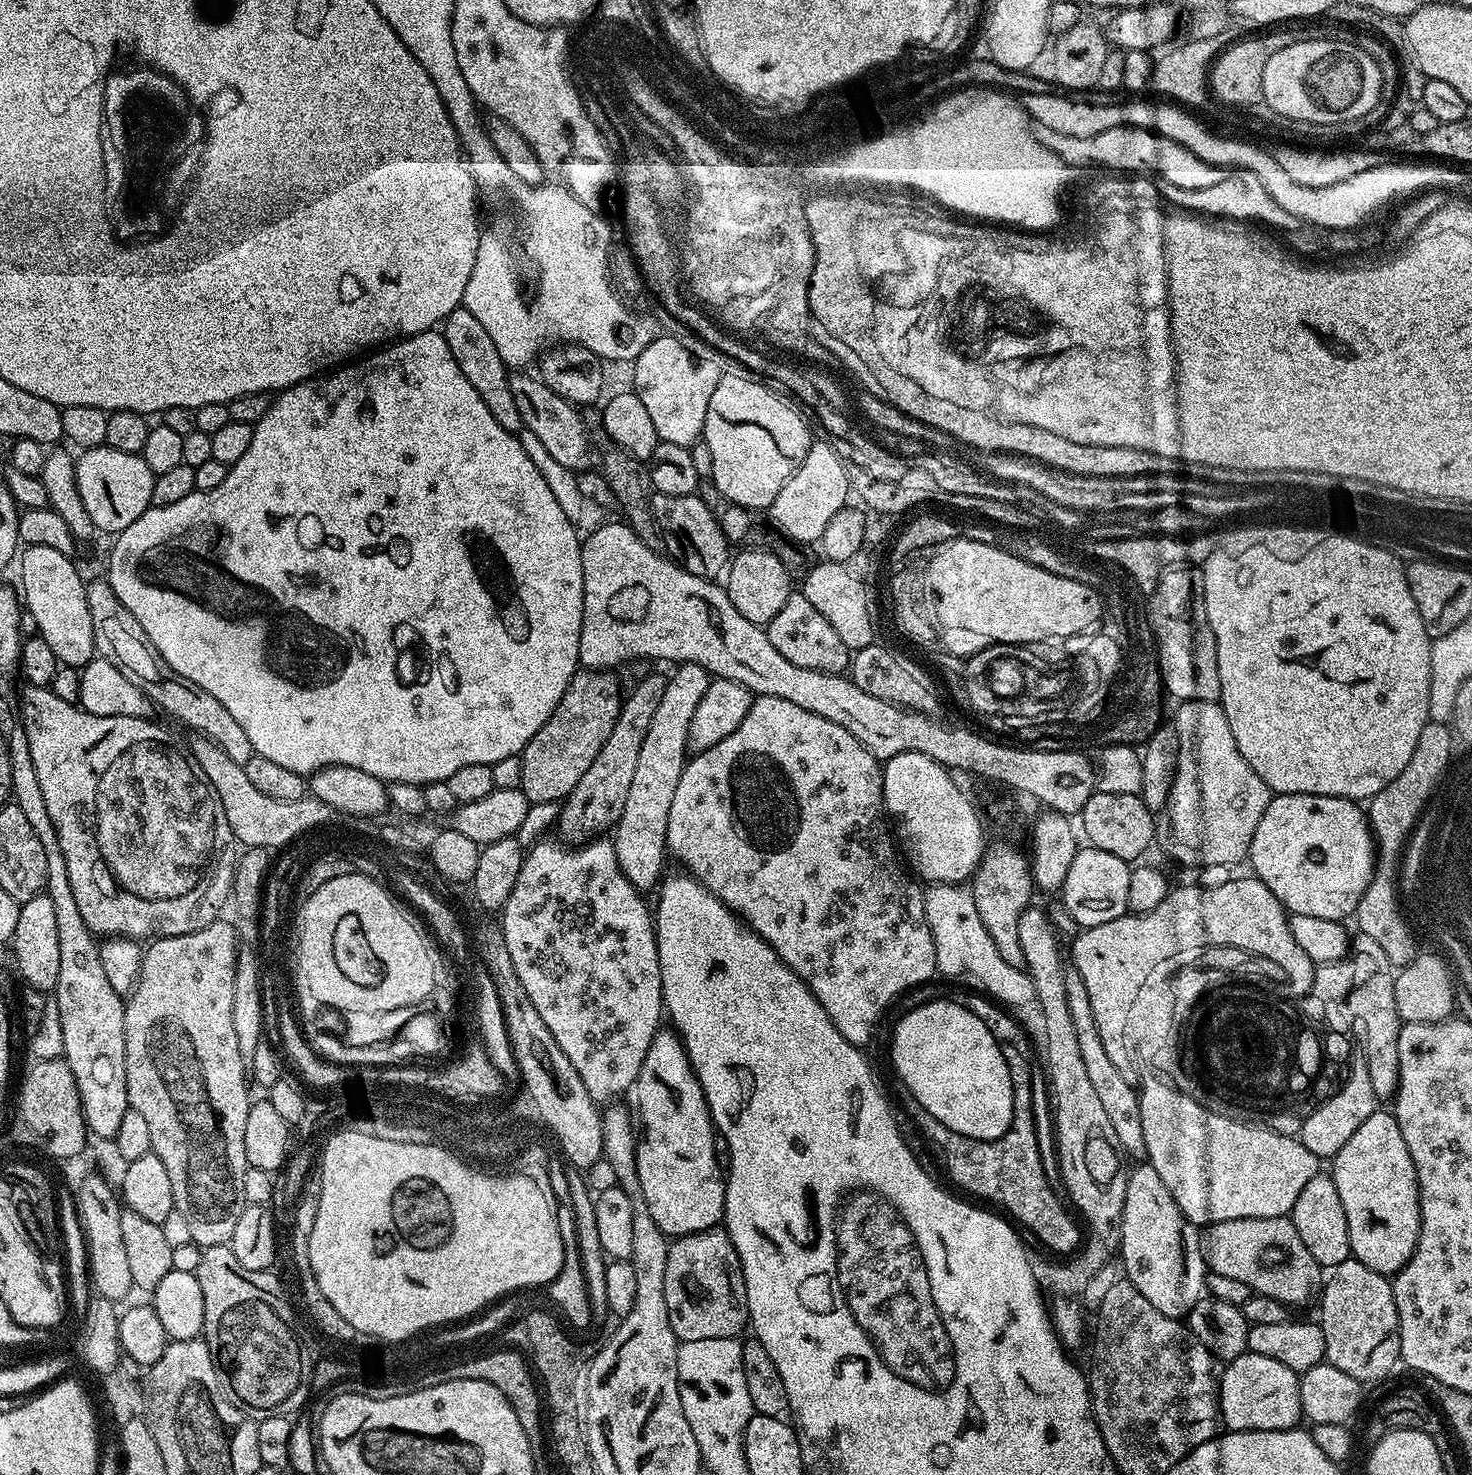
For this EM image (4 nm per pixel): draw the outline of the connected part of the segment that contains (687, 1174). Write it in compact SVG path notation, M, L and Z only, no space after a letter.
M661 1030L656 1033L654 1042L650 1042L650 1050L646 1050L642 1070L638 1070L635 1092L636 1104L640 1107L638 1124L642 1129L642 1135L636 1145L636 1169L644 1201L650 1210L650 1218L658 1222L658 1226L669 1238L689 1236L707 1228L717 1227L724 1219L726 1183L725 1173L715 1161L714 1144L717 1131L708 1112L702 1086L694 1074L691 1062L688 1061L688 1052L675 1031Z

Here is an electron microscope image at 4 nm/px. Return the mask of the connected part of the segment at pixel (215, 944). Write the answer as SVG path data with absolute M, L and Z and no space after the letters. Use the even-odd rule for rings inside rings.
M217 918L211 924L202 926L202 930L194 930L185 936L162 936L153 939L147 947L142 952L140 978L124 1006L128 1102L131 1111L146 1118L152 1151L162 1158L166 1174L170 1174L175 1211L184 1219L184 1228L191 1243L200 1245L201 1249L228 1244L240 1217L242 1204L238 1199L238 1189L228 1184L228 1176L224 1176L224 1156L220 1156L220 1140L216 1140L216 1128L212 1128L214 1112L208 1112L204 1092L200 1092L200 1076L196 1076L196 1064L192 1064L192 1040L188 1040L188 1032L196 1032L196 1028L216 1028L216 1024L200 1024L200 1016L220 1016L220 1020L232 1017L238 939L235 930L224 918ZM172 1098L188 1098L188 1102L178 1102L180 1108L184 1108L184 1122L178 1116Z

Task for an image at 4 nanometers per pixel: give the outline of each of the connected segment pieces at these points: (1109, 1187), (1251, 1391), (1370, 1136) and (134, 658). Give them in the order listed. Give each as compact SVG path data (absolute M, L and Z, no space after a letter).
M1029 906L1018 920L1018 942L1024 955L1023 965L1036 991L1035 1003L1040 1004L1040 1012L1044 1015L1043 1063L1046 1065L1052 1123L1055 1125L1059 1179L1068 1187L1067 1199L1071 1207L1088 1219L1092 1232L1109 1246L1116 1246L1120 1242L1120 1223L1126 1206L1126 1182L1130 1168L1124 1165L1126 1156L1118 1142L1118 1134L1114 1134L1114 1125L1082 1063L1078 1033L1066 1000L1066 960L1060 957L1056 928L1048 921L1047 914L1036 907Z
M1246 1351L1238 1358L1227 1361L1223 1365L1220 1373L1220 1418L1223 1427L1230 1432L1257 1432L1258 1430L1286 1430L1287 1428L1295 1428L1301 1423L1302 1413L1300 1409L1299 1396L1300 1376L1294 1370L1290 1370L1290 1366L1282 1366L1282 1362L1276 1361L1274 1358L1266 1358L1266 1354L1258 1354L1257 1352Z
M1377 1110L1374 1114L1370 1114L1370 1118L1366 1118L1366 1122L1362 1122L1362 1126L1358 1126L1358 1130L1354 1130L1350 1142L1346 1142L1346 1146L1342 1146L1342 1150L1338 1150L1338 1154L1331 1157L1330 1164L1332 1164L1332 1169L1330 1169L1332 1181L1334 1186L1338 1186L1338 1195L1342 1197L1342 1206L1346 1209L1346 1222L1350 1234L1352 1256L1362 1261L1366 1266L1370 1266L1370 1270L1378 1270L1389 1278L1395 1276L1403 1264L1414 1254L1418 1234L1420 1233L1420 1187L1416 1185L1414 1162L1410 1158L1410 1150L1406 1150L1406 1142L1402 1142L1402 1130L1398 1130L1395 1115L1391 1111L1384 1112L1384 1110Z
M107 579L87 581L86 602L90 606L90 618L94 626L94 638L96 639L96 652L105 660L109 660L126 678L130 678L136 684L149 686L148 684L168 684L174 680L174 673L166 658L158 654L154 642L150 642L150 634L142 630L142 622L126 610L126 606L118 600L118 594L108 584Z

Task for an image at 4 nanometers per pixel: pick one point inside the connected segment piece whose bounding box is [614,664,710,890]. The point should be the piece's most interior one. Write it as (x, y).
(641, 840)

